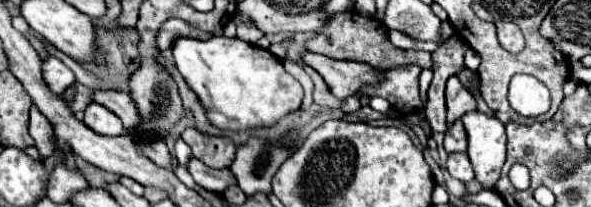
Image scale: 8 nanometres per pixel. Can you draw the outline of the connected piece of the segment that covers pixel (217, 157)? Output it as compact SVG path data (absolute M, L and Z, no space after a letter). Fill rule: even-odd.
M185 129L181 139L191 147L193 157L203 161L207 167L225 169L235 159L235 145L227 137L209 137L195 129Z

